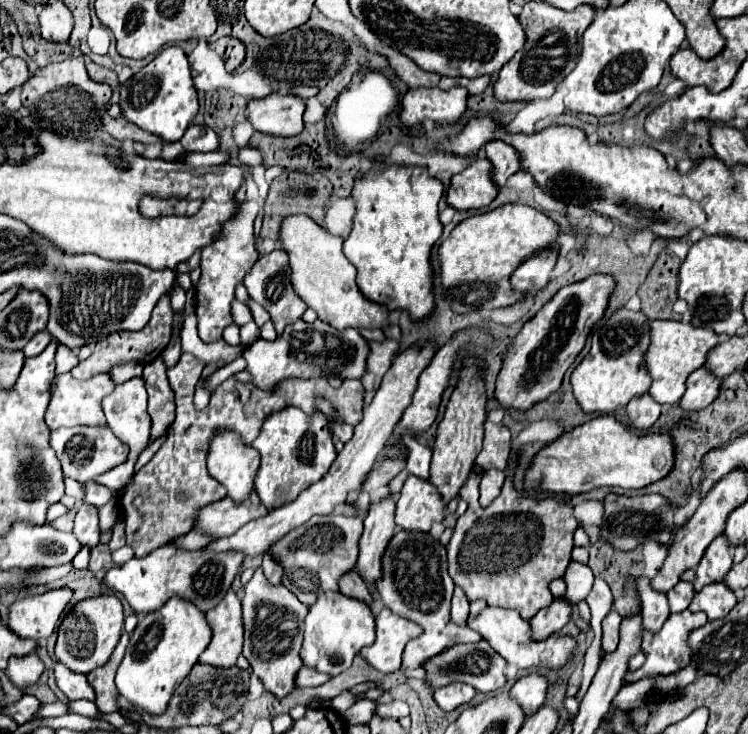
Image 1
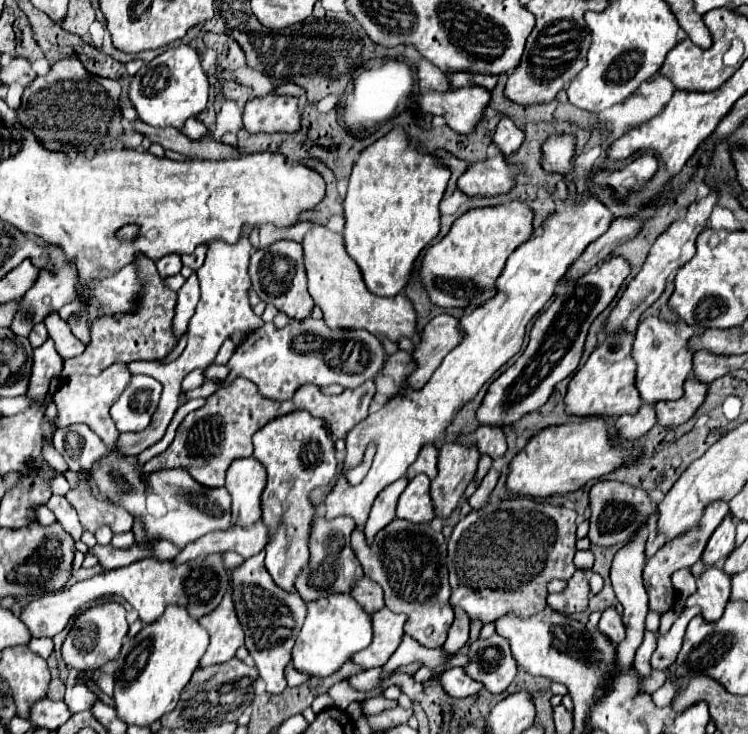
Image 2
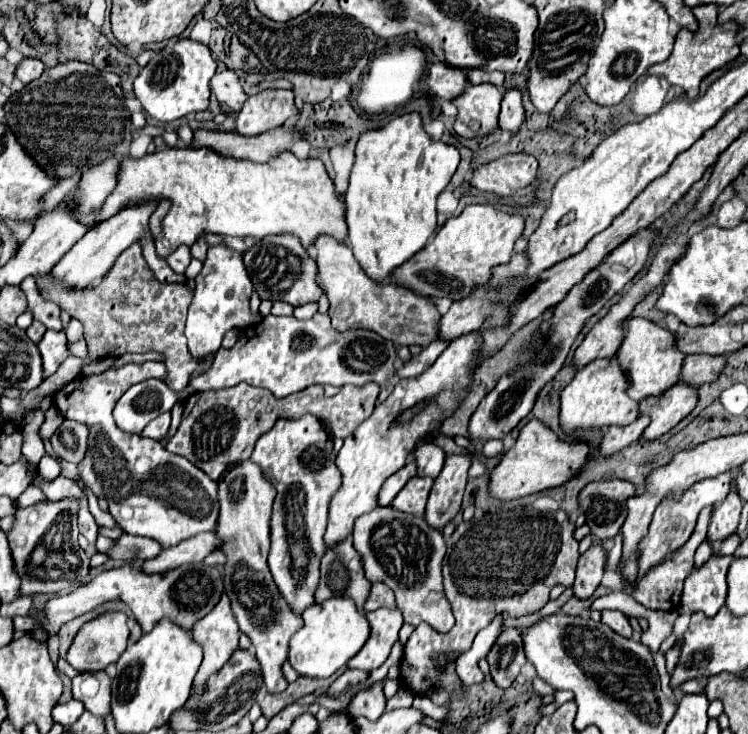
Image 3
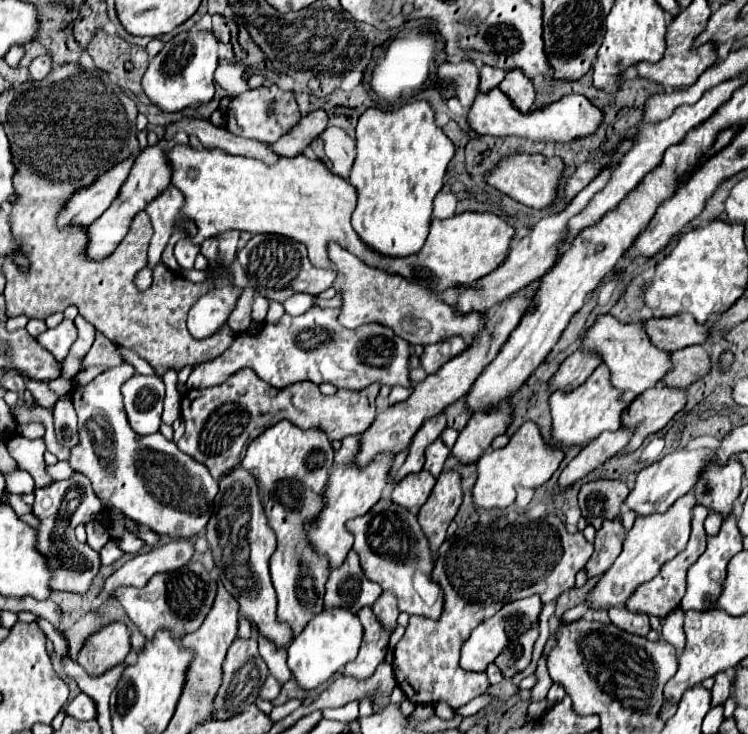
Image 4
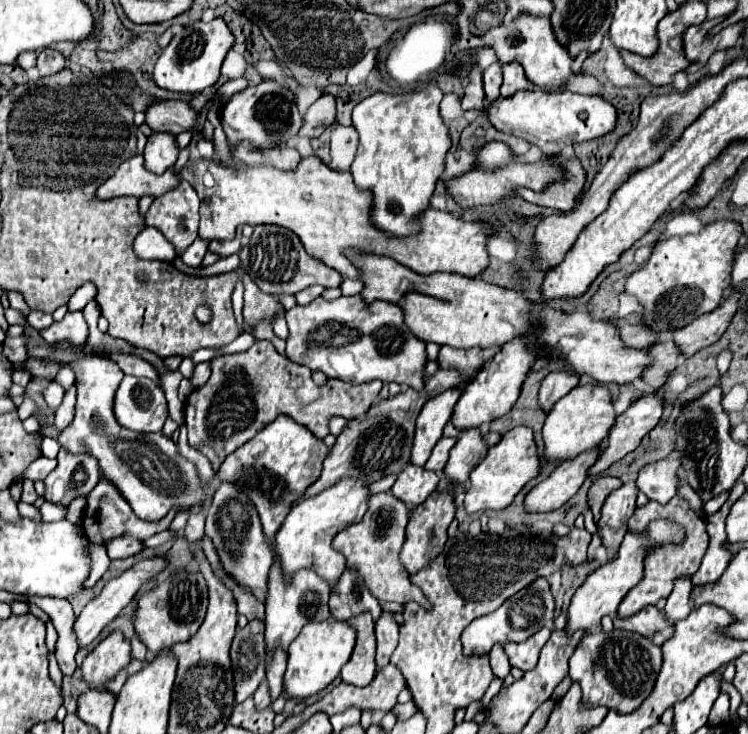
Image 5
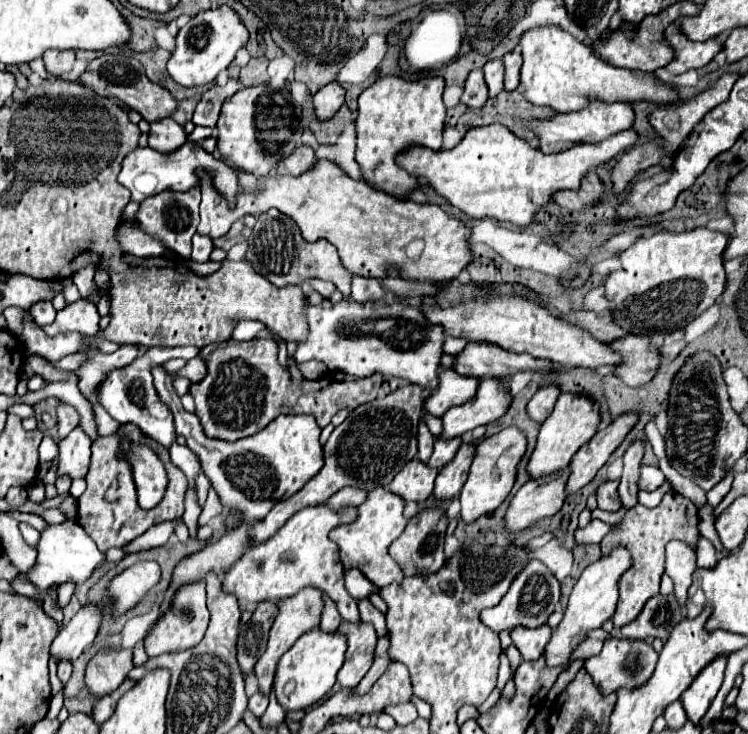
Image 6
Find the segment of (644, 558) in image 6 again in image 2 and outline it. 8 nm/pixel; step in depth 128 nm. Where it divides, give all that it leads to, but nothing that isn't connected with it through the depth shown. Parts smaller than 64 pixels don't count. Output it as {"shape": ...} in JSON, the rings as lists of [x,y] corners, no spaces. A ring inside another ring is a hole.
{"shape":[[[716,500],[716,502],[708,504],[708,508],[704,510],[704,516],[700,518],[700,524],[698,524],[696,528],[692,528],[692,532],[686,532],[684,536],[678,536],[676,540],[670,540],[670,542],[664,544],[650,560],[646,560],[642,578],[644,578],[646,592],[648,592],[648,596],[650,596],[650,610],[664,614],[666,610],[670,610],[670,608],[676,604],[676,592],[674,592],[674,588],[672,588],[670,576],[672,576],[676,570],[680,570],[680,568],[690,568],[694,562],[700,560],[700,556],[702,556],[702,552],[704,552],[704,548],[706,548],[706,542],[710,540],[712,532],[720,526],[720,522],[724,520],[726,514],[728,514],[728,502]]]}

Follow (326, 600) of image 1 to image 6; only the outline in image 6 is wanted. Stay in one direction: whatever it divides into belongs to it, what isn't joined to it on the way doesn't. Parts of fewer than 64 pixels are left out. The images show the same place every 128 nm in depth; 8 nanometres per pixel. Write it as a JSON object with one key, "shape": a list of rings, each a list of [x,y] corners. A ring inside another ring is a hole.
{"shape":[[[318,628],[302,634],[296,644],[280,658],[274,692],[284,710],[304,710],[312,706],[316,700],[324,698],[336,682],[336,674],[344,664],[346,654],[346,636],[340,632],[322,632]]]}

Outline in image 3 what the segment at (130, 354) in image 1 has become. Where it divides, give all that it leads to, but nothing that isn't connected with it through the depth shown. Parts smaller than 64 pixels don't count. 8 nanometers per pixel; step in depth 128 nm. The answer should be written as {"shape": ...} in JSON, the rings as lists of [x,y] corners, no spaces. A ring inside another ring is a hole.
{"shape":[[[132,244],[128,250],[118,256],[116,266],[106,274],[100,286],[84,288],[84,290],[64,290],[56,280],[52,280],[50,274],[40,276],[36,280],[38,290],[42,298],[56,302],[62,310],[66,310],[72,318],[78,318],[84,324],[84,338],[88,342],[88,360],[76,362],[76,358],[66,358],[56,374],[52,374],[48,380],[44,380],[36,390],[28,392],[22,398],[24,412],[36,410],[46,394],[56,394],[64,384],[72,382],[84,366],[94,360],[110,356],[122,356],[128,352],[160,352],[166,356],[164,364],[168,368],[168,380],[166,384],[180,392],[188,386],[188,378],[196,370],[208,370],[212,360],[194,362],[188,348],[186,348],[186,336],[184,336],[184,322],[186,322],[186,310],[192,302],[192,292],[186,284],[160,284],[154,278],[154,272],[146,264],[142,256],[140,244]]]}

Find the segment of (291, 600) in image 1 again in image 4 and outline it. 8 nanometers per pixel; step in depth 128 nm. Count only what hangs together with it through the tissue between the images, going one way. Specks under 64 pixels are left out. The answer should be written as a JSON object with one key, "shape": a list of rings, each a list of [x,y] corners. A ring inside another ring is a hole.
{"shape":[[[236,466],[224,474],[218,484],[220,490],[214,500],[218,508],[212,512],[206,538],[210,542],[214,562],[220,568],[220,580],[240,604],[240,616],[246,618],[260,632],[260,636],[270,640],[276,648],[286,648],[294,634],[288,624],[276,618],[276,592],[268,572],[268,560],[276,550],[276,534],[268,524],[258,484],[254,476],[250,476],[250,472],[246,472],[242,466]],[[268,676],[264,686],[262,686],[262,698],[264,700],[274,700],[278,694],[280,694],[280,682],[274,678],[274,676]]]}

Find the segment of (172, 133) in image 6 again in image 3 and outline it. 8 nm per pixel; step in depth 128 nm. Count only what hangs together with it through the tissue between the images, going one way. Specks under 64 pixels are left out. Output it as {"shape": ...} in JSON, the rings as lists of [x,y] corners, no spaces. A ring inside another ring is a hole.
{"shape":[[[154,202],[152,204],[140,204],[138,208],[124,208],[120,210],[116,216],[112,216],[110,220],[106,222],[100,222],[96,228],[88,230],[68,252],[66,256],[52,268],[50,276],[54,280],[58,280],[64,288],[72,288],[72,290],[80,290],[80,288],[86,288],[90,284],[94,284],[96,280],[104,278],[106,272],[114,266],[116,258],[128,248],[132,246],[134,242],[138,242],[142,246],[142,252],[144,252],[144,258],[148,262],[148,266],[154,270],[154,276],[162,282],[162,284],[184,284],[186,282],[186,276],[184,274],[174,274],[172,268],[166,264],[166,260],[162,260],[160,256],[156,256],[156,250],[154,250],[154,240],[152,240],[152,234],[150,234],[150,228],[148,228],[148,218],[152,216],[154,212]]]}

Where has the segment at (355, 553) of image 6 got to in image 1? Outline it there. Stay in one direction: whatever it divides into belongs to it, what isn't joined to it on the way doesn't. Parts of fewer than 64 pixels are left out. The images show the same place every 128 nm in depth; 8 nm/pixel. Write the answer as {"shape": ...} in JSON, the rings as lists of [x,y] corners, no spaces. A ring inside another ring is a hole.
{"shape":[[[400,530],[396,532],[396,536],[392,538],[392,542],[388,544],[386,552],[384,552],[384,576],[382,580],[376,582],[376,588],[378,588],[378,594],[382,598],[382,602],[398,616],[402,618],[408,618],[416,624],[420,624],[424,628],[424,634],[418,636],[416,640],[412,640],[406,650],[404,650],[404,666],[402,666],[402,672],[406,668],[418,668],[422,660],[426,658],[432,658],[432,656],[438,656],[440,652],[456,646],[456,644],[470,644],[470,642],[480,642],[482,636],[470,628],[460,628],[456,624],[450,622],[450,600],[452,600],[452,578],[448,576],[448,568],[446,568],[446,548],[430,538],[430,534],[424,534],[424,532],[406,532],[406,530]],[[342,692],[342,694],[338,694],[338,696],[332,700],[332,710],[334,710],[336,714],[344,714],[344,710],[352,706],[354,698],[356,698],[356,696],[350,694],[350,692]]]}

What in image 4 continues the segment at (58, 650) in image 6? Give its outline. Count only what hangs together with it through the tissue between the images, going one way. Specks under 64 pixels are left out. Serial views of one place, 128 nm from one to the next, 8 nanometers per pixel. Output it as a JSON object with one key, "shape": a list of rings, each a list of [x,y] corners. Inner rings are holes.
{"shape":[[[172,540],[168,546],[154,548],[146,554],[138,554],[116,570],[104,584],[104,590],[98,596],[98,602],[108,602],[110,592],[120,586],[144,586],[158,572],[172,572],[188,564],[194,556],[194,542]]]}

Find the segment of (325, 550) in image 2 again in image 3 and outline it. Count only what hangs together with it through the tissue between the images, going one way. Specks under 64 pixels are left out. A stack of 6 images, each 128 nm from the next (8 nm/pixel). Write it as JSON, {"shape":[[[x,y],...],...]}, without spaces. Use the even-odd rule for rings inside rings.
{"shape":[[[348,536],[346,540],[340,540],[340,544],[326,548],[326,552],[320,560],[320,584],[316,588],[316,600],[322,602],[332,596],[348,596],[356,602],[358,610],[362,610],[362,604],[368,598],[368,590],[370,590],[370,582],[364,576],[362,560],[360,560],[358,552],[352,548],[352,538]]]}

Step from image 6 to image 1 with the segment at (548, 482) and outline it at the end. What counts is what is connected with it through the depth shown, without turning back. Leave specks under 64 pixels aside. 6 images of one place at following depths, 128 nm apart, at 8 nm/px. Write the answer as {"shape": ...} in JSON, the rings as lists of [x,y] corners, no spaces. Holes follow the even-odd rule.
{"shape":[[[642,394],[642,396],[636,396],[628,402],[628,416],[630,416],[630,424],[636,428],[636,430],[648,430],[660,416],[660,404],[656,404],[656,400],[652,400],[652,396]]]}

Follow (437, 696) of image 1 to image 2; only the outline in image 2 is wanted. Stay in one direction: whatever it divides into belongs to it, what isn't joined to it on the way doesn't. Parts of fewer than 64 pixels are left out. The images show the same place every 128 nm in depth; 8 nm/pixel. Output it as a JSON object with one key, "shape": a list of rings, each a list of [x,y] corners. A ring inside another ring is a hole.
{"shape":[[[450,668],[450,670],[446,670],[442,674],[442,678],[440,678],[440,686],[442,686],[442,690],[450,698],[466,698],[466,696],[476,694],[482,688],[462,668]]]}

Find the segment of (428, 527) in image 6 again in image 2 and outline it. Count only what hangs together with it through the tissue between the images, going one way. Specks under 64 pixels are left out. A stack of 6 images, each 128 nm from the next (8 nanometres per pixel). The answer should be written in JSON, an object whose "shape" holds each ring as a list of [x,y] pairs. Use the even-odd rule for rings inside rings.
{"shape":[[[444,442],[438,452],[438,476],[432,480],[432,500],[438,518],[450,516],[458,506],[466,486],[476,474],[480,452],[476,444],[466,446],[460,442]]]}

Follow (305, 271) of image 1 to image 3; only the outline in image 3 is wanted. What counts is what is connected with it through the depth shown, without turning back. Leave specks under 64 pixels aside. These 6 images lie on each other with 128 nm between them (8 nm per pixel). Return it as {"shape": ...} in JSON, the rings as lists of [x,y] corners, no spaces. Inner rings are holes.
{"shape":[[[318,236],[314,248],[314,260],[318,264],[318,286],[328,296],[328,316],[332,320],[332,328],[336,328],[338,332],[350,328],[366,328],[384,336],[386,340],[392,340],[396,346],[428,346],[432,340],[438,338],[436,332],[440,314],[436,306],[430,304],[426,298],[398,284],[382,286],[372,282],[356,262],[352,250],[344,242],[336,242],[332,236]]]}

